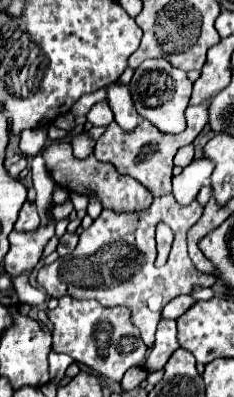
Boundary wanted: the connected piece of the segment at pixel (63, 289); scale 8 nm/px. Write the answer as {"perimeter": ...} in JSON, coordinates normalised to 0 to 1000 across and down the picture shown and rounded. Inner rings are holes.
{"perimeter":[[[739,491],[662,501],[620,537],[483,537],[440,531],[380,577],[338,592],[338,612],[286,652],[244,652],[226,668],[192,668],[158,688],[158,713],[209,748],[295,743],[312,753],[406,753],[440,773],[543,773],[560,783],[560,814],[603,834],[603,854],[628,874],[654,874],[662,829],[688,809],[697,773],[756,743],[808,738],[825,718],[902,723],[919,703],[833,678],[799,642],[791,587],[842,562],[868,521],[825,506],[774,521]],[[697,557],[748,587],[748,607],[722,637],[722,657],[697,673],[662,673],[662,572]]]}

